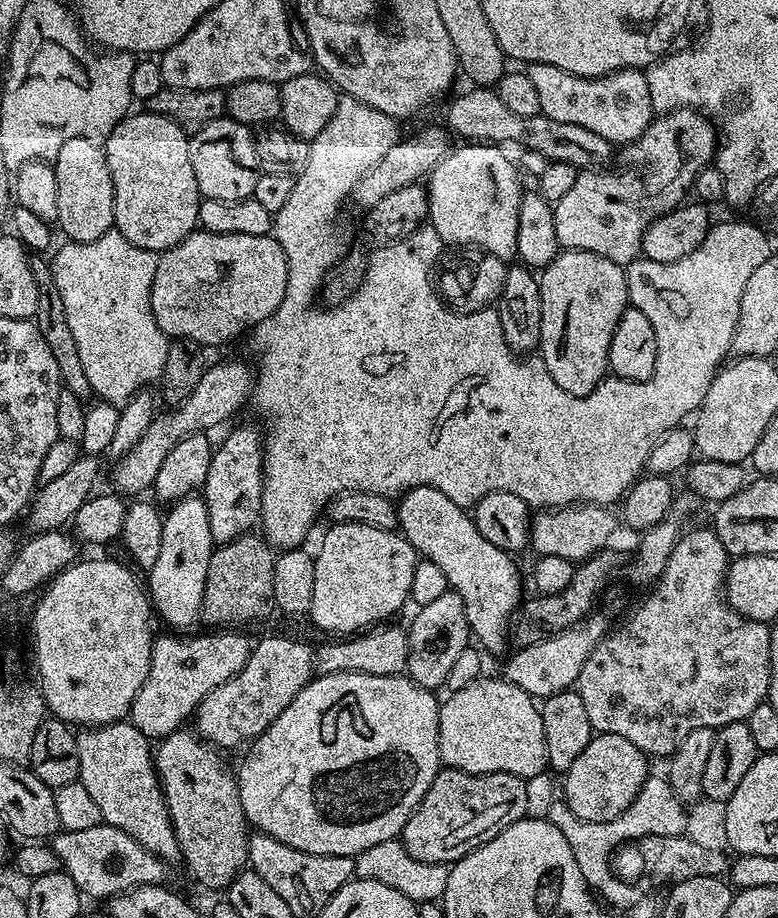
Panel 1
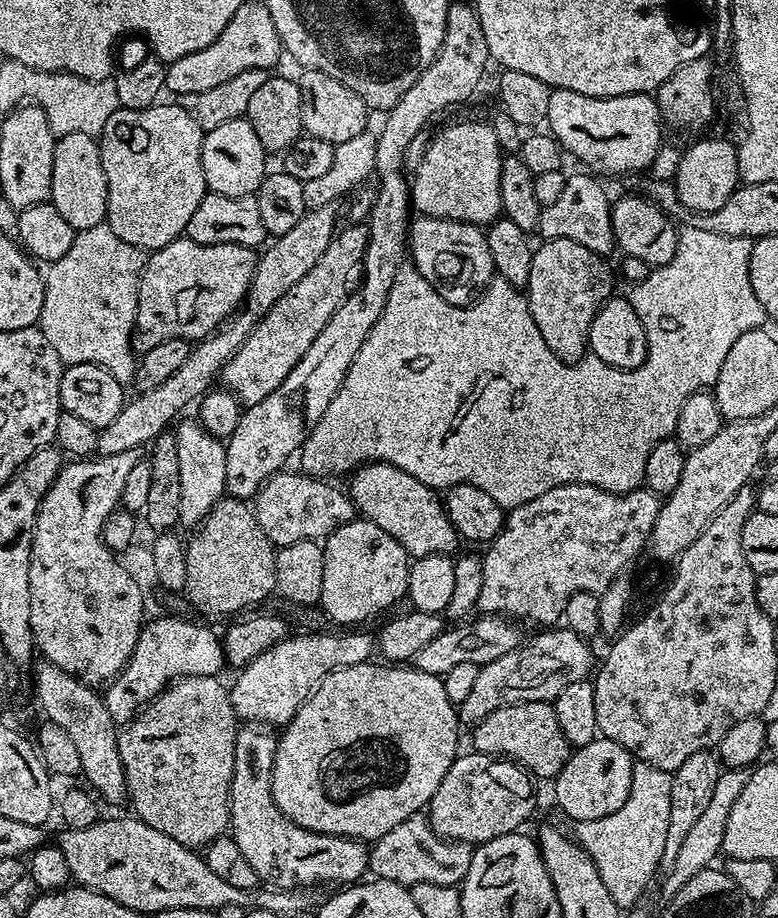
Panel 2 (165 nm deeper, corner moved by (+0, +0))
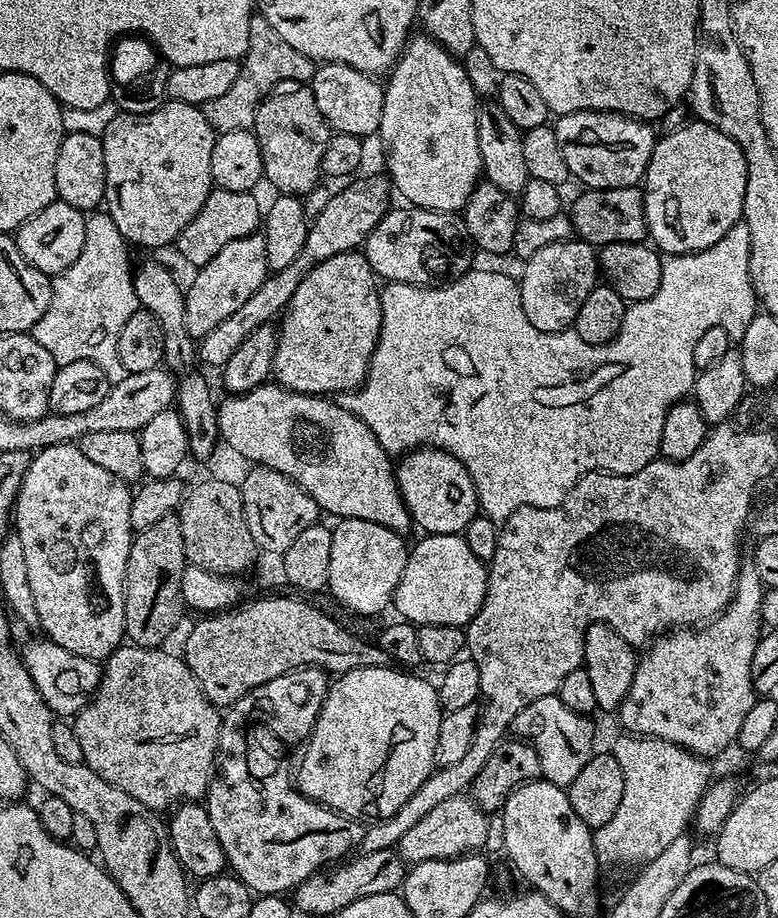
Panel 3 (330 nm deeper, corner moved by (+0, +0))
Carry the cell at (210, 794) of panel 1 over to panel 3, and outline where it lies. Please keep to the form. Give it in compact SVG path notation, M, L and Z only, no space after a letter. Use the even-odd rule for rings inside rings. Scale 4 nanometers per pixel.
M131 642L115 648L112 655L103 661L100 685L96 687L92 699L88 701L85 708L76 713L71 721L74 734L78 734L78 742L82 746L82 758L88 768L94 770L94 774L98 774L98 778L106 778L106 782L118 786L118 790L126 790L126 794L130 794L130 798L138 798L138 802L142 802L142 806L152 809L157 814L164 814L164 811L167 813L169 810L175 809L178 804L200 802L207 797L212 774L216 771L216 743L220 737L220 722L222 719L221 709L208 700L183 655L176 653L175 656L172 652L164 651L163 647L138 648Z

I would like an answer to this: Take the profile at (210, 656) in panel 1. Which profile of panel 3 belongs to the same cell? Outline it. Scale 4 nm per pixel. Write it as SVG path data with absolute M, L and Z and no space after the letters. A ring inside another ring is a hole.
M47 638L32 640L22 648L24 665L34 678L34 686L38 686L38 694L46 702L46 706L60 718L72 718L86 707L88 701L100 685L101 665L90 658L82 658L78 654L70 654L70 650L62 650L54 641Z

